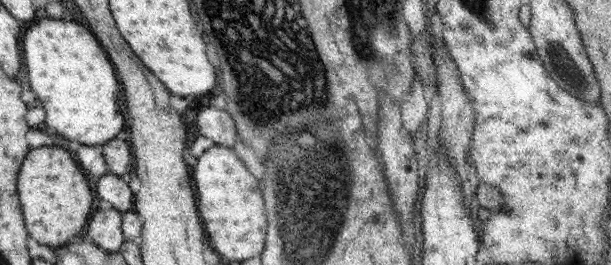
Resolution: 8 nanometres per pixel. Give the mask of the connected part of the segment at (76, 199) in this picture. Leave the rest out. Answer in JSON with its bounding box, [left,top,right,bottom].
[18,147,92,248]

